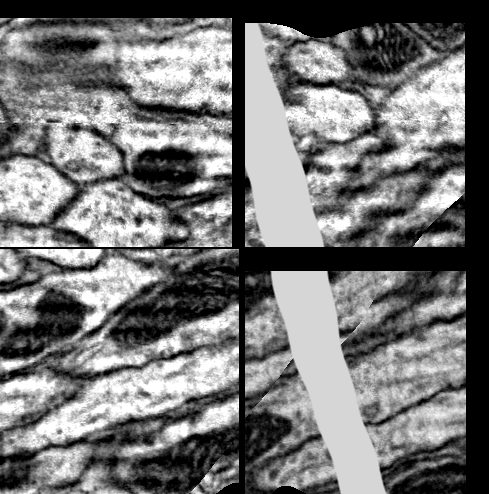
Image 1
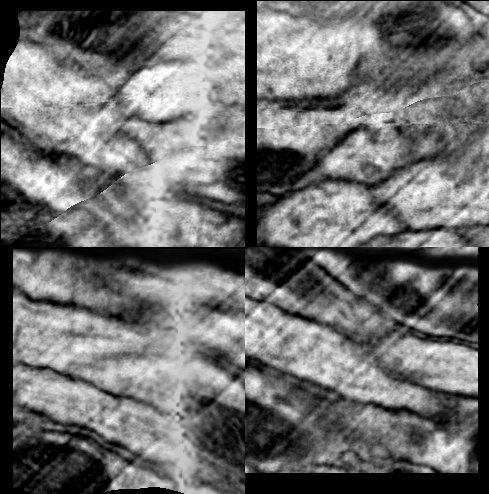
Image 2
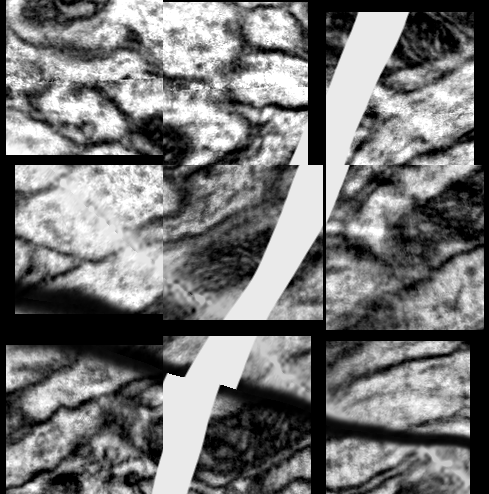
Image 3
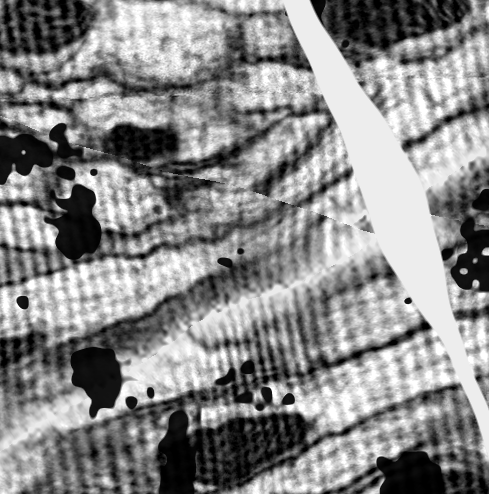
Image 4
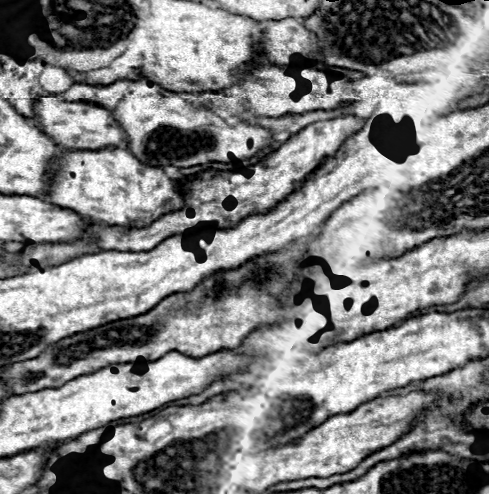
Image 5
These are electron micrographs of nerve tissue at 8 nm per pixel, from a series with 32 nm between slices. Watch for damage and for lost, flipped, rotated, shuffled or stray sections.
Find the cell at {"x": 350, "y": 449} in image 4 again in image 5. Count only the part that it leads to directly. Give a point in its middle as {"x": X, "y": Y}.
{"x": 338, "y": 446}

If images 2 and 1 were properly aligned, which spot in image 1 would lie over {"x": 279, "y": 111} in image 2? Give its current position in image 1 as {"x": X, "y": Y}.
{"x": 192, "y": 125}

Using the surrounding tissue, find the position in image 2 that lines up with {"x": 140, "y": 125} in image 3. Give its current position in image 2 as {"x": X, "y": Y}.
{"x": 317, "y": 161}

